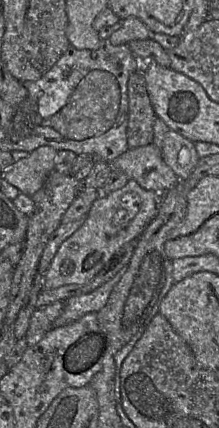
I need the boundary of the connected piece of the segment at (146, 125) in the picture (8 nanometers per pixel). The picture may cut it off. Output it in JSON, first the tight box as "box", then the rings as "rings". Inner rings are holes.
{"box":[128,66,157,149],"rings":[[[142,66],[129,76],[128,84],[128,148],[133,149],[153,143],[153,125],[157,118],[146,88]]]}

